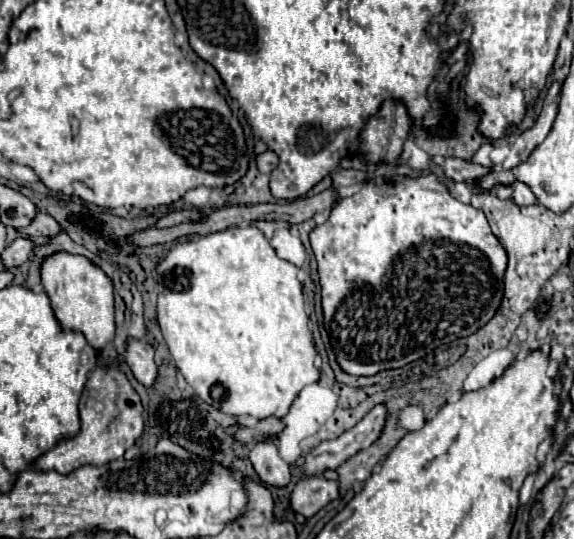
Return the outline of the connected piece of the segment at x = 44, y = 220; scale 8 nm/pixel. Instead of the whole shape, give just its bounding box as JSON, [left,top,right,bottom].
[20,212,64,238]

